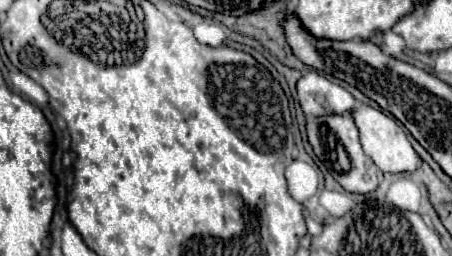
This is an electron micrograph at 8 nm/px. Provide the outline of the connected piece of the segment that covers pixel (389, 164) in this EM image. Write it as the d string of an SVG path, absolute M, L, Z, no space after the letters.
M359 104L357 108L353 108L351 116L353 116L355 126L359 130L359 140L361 140L365 154L377 164L379 170L399 174L405 170L417 170L419 168L419 164L421 164L419 154L413 150L405 132L401 130L401 126L391 116L383 114L381 110L377 110L373 106L367 106L367 104Z

